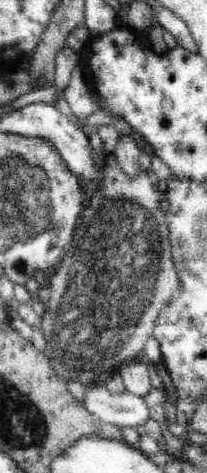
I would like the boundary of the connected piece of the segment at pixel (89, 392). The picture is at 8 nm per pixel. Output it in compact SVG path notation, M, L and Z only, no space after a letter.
M106 383L85 386L82 404L87 412L99 417L105 424L115 425L120 429L145 426L151 419L143 398L127 389L114 394Z

